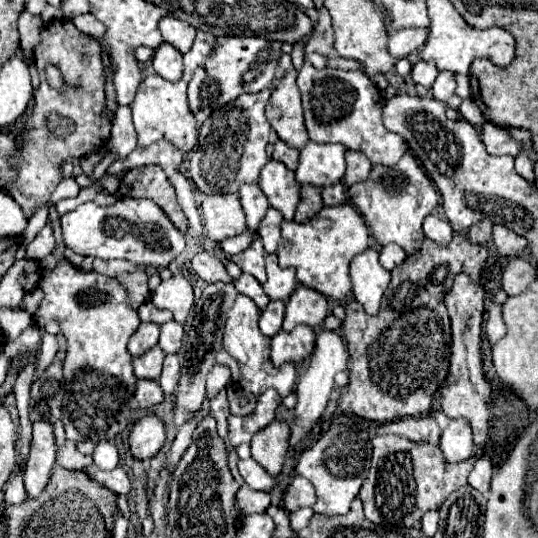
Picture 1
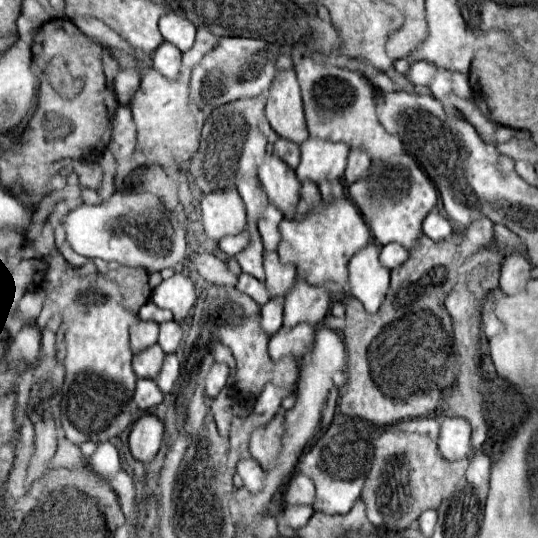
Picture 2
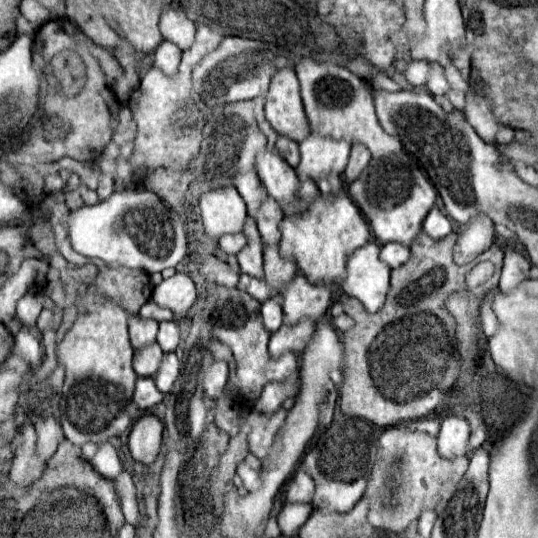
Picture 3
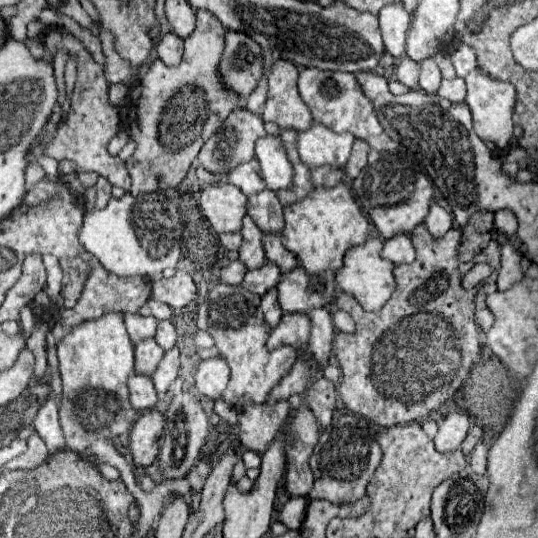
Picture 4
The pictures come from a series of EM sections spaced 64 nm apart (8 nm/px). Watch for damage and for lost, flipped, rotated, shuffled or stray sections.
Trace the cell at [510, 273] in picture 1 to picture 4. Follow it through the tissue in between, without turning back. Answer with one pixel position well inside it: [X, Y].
[514, 266]

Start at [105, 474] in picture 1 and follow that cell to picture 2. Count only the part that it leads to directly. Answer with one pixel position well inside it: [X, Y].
[121, 482]

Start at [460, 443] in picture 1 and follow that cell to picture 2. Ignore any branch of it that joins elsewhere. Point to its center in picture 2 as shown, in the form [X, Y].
[455, 433]

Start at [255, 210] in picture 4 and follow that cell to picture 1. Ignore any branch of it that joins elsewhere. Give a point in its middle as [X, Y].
[269, 228]

